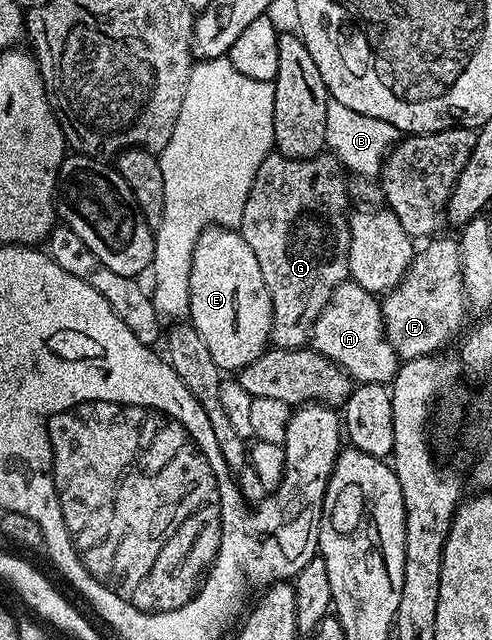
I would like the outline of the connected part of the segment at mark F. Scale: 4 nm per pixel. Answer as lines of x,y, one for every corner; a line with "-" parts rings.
434,238
429,241
426,249
415,251
414,260
410,268
404,274
404,278
395,288
385,293
381,301
382,321
386,327
386,337
394,348
399,361
415,360
421,356
433,357
458,331
466,320
466,308
468,301
466,291
462,285
462,251
458,248
458,240
438,240

